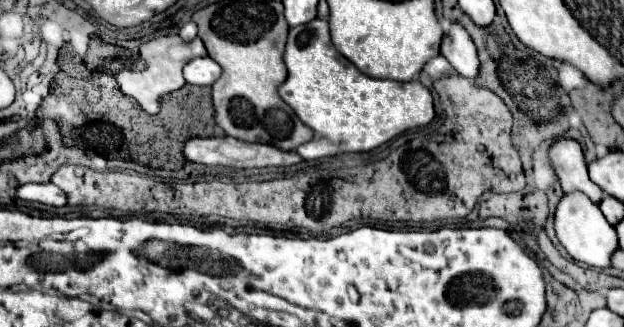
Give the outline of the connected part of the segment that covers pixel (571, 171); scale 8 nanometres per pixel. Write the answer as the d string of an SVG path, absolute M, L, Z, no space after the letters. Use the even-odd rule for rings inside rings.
M559 138L551 150L549 150L553 168L561 180L563 192L571 194L571 192L583 192L587 194L595 204L599 204L599 200L603 198L603 190L591 182L589 174L587 174L587 162L583 156L581 146L575 140L567 140L567 138Z

